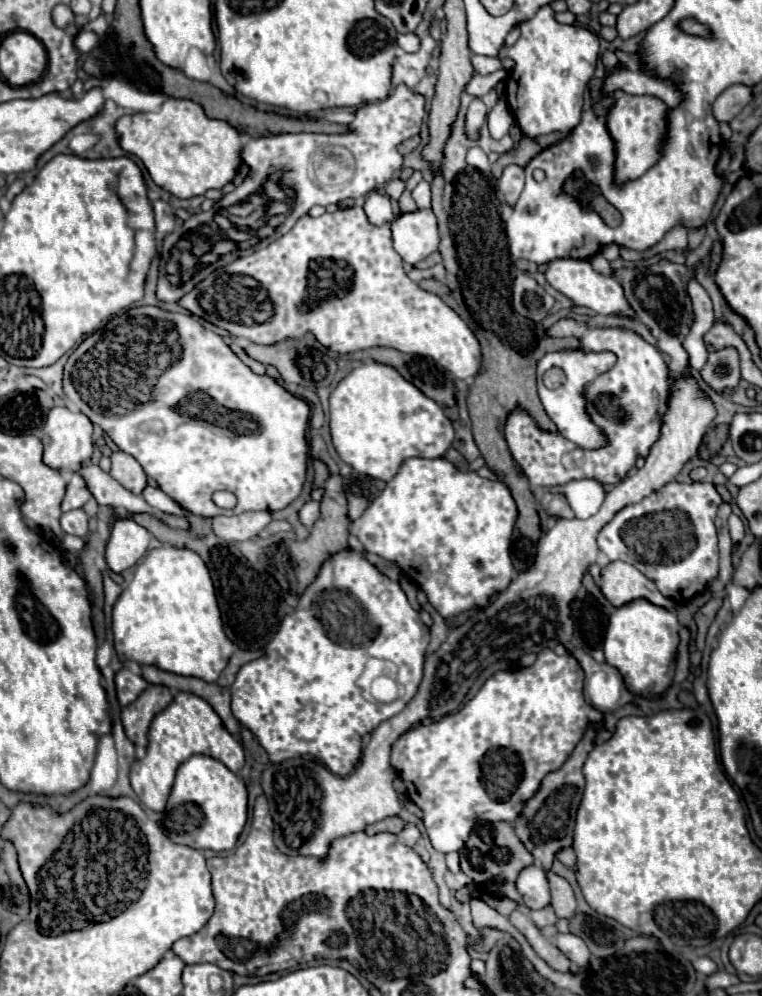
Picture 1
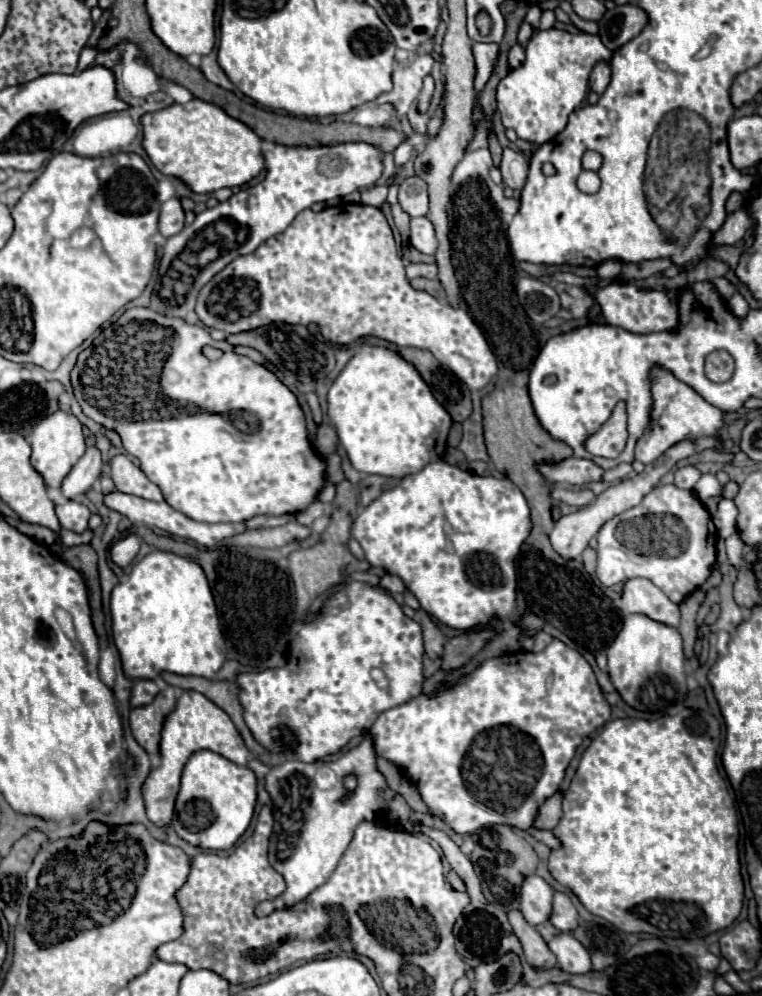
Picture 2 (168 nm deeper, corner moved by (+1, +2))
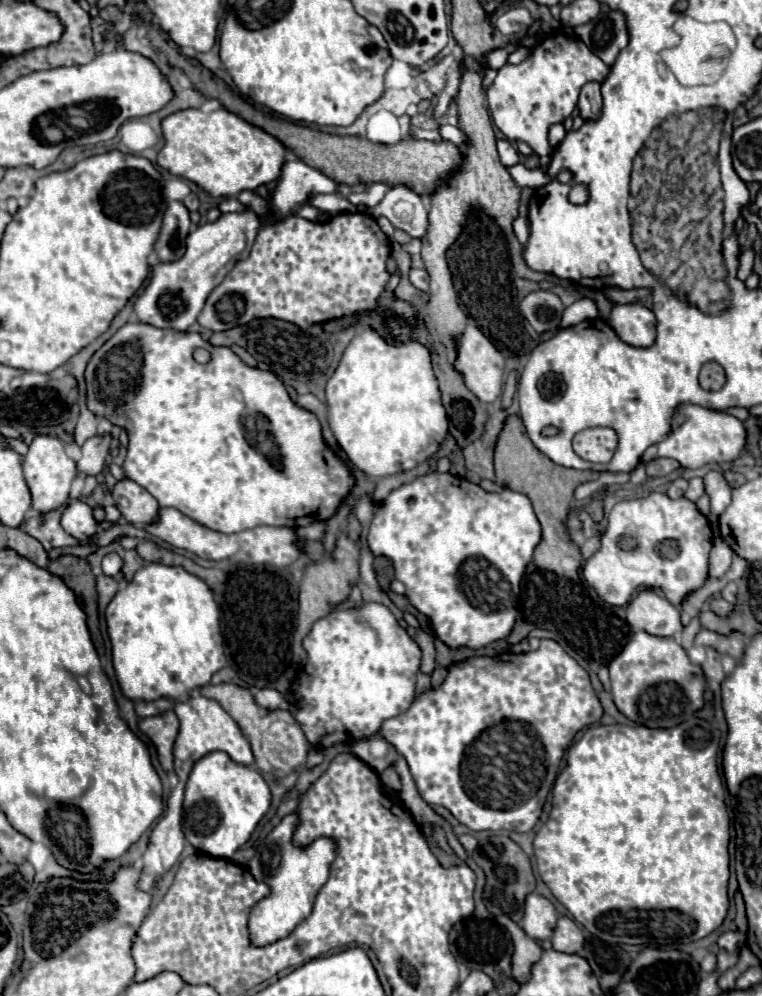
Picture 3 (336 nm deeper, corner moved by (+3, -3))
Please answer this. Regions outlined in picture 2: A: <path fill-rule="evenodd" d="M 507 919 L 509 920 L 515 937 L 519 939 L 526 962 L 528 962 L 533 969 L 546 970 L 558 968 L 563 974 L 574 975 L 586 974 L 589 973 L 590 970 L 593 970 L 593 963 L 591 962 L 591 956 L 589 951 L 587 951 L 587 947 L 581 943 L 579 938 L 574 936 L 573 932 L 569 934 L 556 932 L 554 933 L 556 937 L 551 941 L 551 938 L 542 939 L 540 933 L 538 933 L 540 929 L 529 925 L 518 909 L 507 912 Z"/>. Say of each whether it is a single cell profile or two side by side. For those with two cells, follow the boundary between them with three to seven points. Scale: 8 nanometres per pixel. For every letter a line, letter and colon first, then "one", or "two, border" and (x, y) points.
A: two, border (548, 939), (546, 944), (554, 955), (557, 967)

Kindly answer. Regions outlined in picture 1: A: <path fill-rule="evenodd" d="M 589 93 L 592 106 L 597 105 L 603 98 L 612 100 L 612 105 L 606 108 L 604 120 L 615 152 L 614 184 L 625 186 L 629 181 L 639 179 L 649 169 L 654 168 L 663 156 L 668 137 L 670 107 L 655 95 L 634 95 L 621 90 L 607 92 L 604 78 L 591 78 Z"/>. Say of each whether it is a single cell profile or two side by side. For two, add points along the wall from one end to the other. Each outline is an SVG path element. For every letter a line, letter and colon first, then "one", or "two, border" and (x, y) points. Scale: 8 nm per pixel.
A: one

